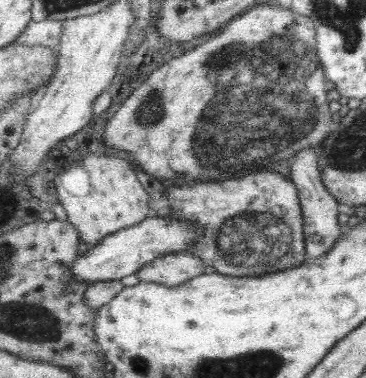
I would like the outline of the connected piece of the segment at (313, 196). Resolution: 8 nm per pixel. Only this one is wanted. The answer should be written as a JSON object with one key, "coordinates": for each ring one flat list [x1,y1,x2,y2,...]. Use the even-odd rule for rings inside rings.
{"coordinates":[[315,148,304,149,303,153,299,152,293,161,291,161,290,177,296,182,297,187,300,189,300,198,303,201,304,206,304,218,305,225,304,228,308,233,309,241,309,256,315,259,321,259,321,257,327,255,337,247,337,241,339,238,343,237,345,227,341,226,341,221,339,221,339,213,345,210,343,204,329,191,329,188,325,185,323,179,323,172,319,167,319,152]]}

